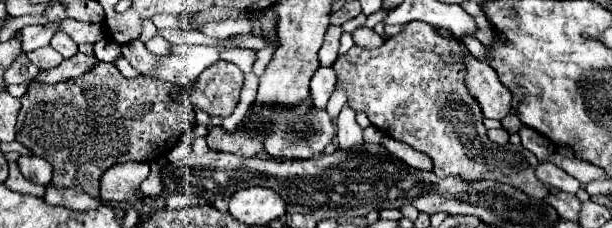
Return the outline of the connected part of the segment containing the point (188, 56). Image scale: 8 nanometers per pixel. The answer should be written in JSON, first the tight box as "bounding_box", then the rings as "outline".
{"bounding_box":[121,40,219,88],"outline":[[[135,40],[135,42],[127,42],[121,46],[123,50],[123,58],[127,58],[127,62],[141,74],[141,76],[153,76],[157,80],[163,80],[163,82],[177,82],[185,88],[193,86],[195,80],[199,78],[199,74],[209,68],[211,64],[217,62],[217,56],[219,56],[219,48],[215,46],[171,46],[169,54],[167,56],[155,56],[151,54],[141,40]]]}

